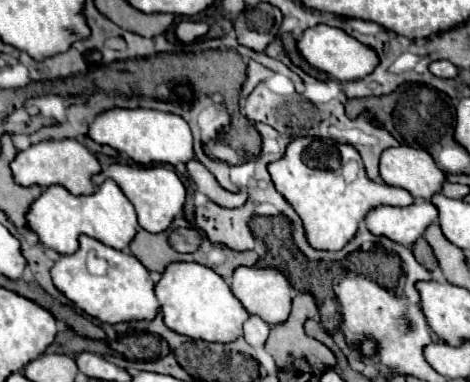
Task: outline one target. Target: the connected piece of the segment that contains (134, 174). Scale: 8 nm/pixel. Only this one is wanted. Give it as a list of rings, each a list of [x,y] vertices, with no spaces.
[[[111,164],[107,170],[99,172],[93,182],[101,184],[103,180],[115,180],[117,186],[123,190],[123,194],[131,200],[135,206],[139,226],[147,232],[163,232],[169,228],[171,220],[181,214],[185,204],[185,186],[179,180],[179,176],[173,170],[167,170],[165,166],[129,166],[129,164]]]

